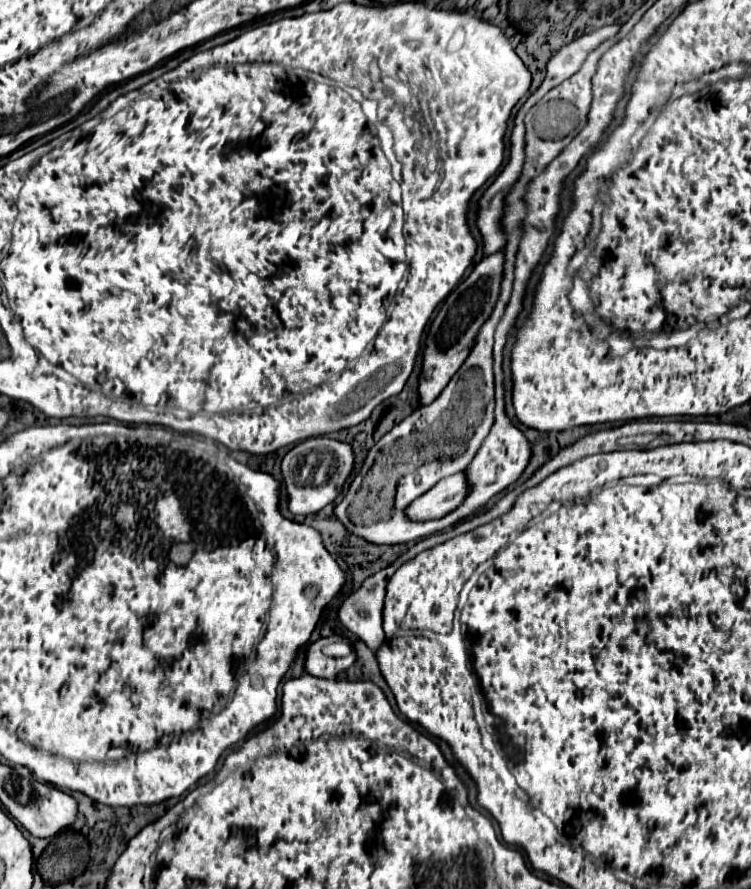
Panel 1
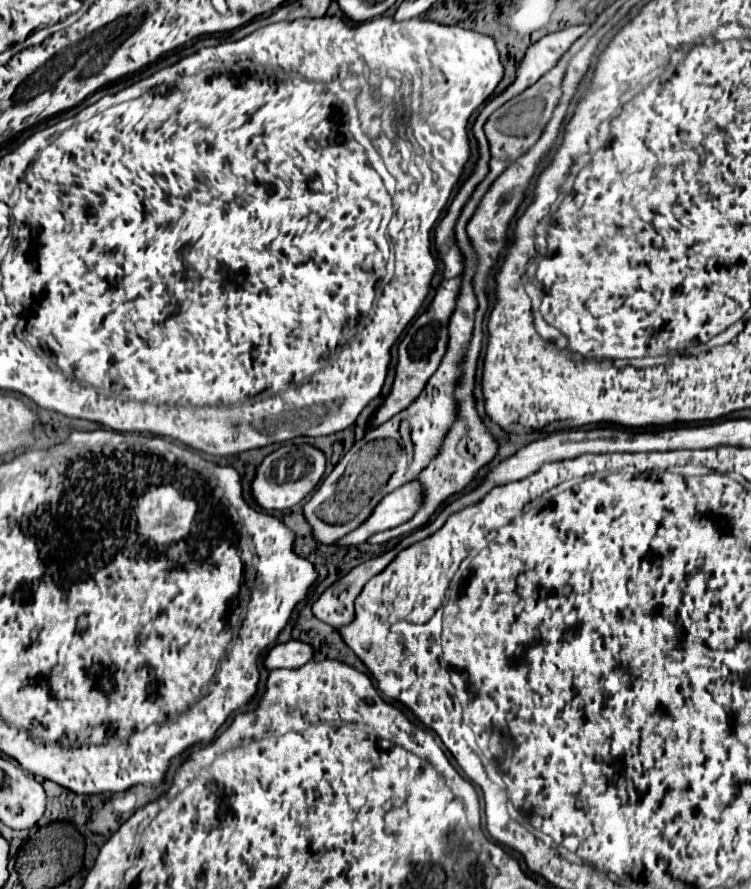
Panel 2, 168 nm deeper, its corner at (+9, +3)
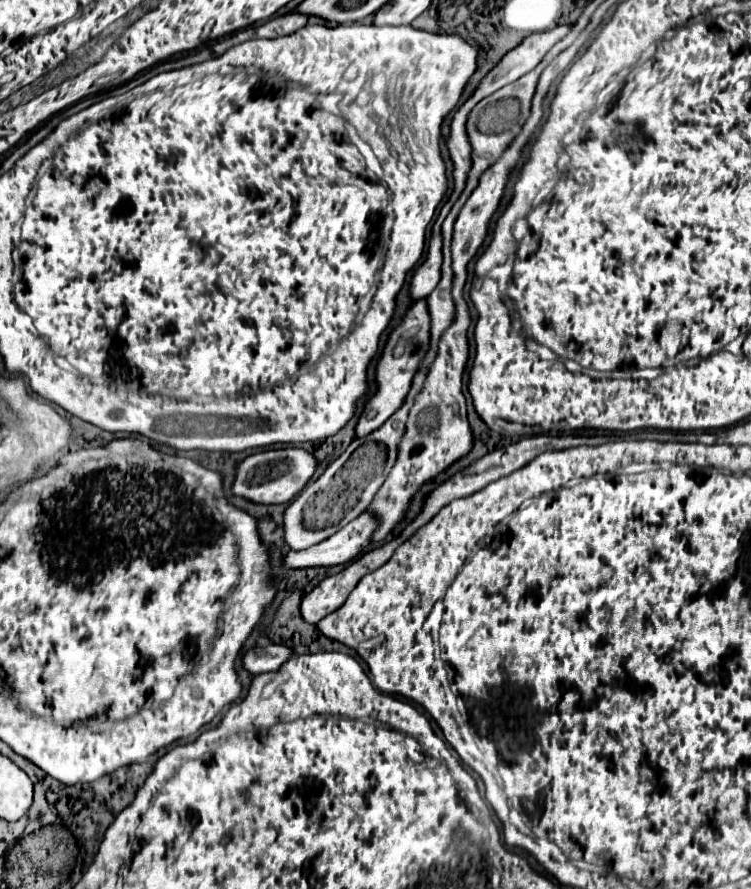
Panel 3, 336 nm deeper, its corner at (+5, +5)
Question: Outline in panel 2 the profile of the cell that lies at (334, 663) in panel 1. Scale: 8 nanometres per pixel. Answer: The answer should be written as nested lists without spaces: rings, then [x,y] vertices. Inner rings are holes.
[[[289,641],[285,645],[275,645],[267,657],[265,667],[267,669],[299,669],[305,663],[313,659],[313,647],[309,643],[301,641]]]

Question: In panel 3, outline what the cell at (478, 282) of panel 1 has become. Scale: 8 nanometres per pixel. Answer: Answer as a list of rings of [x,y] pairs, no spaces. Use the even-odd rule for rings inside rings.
[[[421,299],[421,301],[415,301],[407,309],[401,323],[387,337],[383,355],[377,361],[377,369],[375,369],[377,391],[373,397],[367,399],[367,403],[359,415],[359,421],[355,427],[355,437],[365,437],[371,431],[379,429],[401,407],[401,403],[403,403],[403,399],[411,387],[411,379],[419,367],[419,361],[427,353],[427,347],[429,347],[429,313],[427,313],[425,299]]]

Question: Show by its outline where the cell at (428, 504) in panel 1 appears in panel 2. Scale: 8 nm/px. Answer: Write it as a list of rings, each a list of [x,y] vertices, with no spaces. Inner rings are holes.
[[[411,481],[405,487],[399,487],[393,493],[385,495],[385,499],[381,499],[381,503],[373,509],[371,517],[361,527],[349,533],[347,537],[339,539],[335,545],[339,547],[361,545],[373,533],[393,529],[409,521],[417,513],[417,507],[421,507],[421,483]]]

